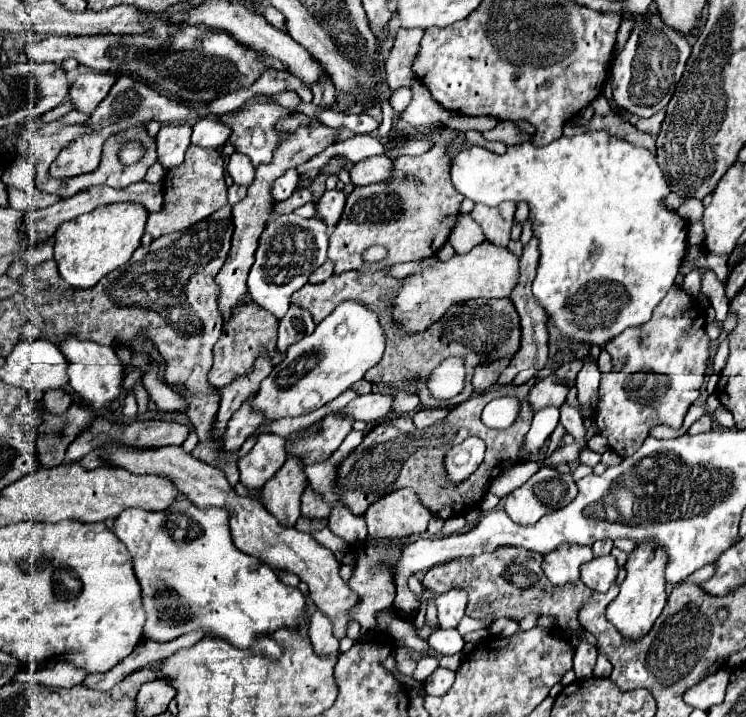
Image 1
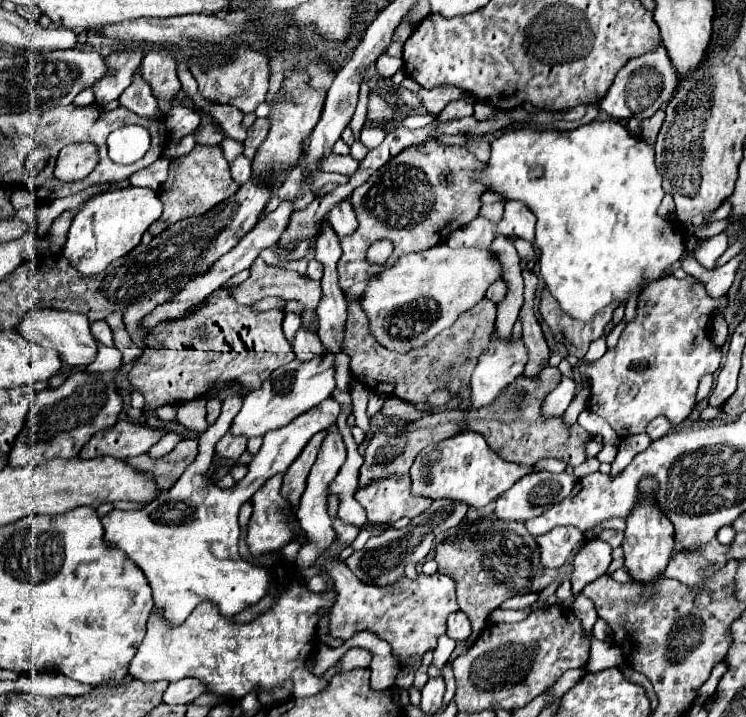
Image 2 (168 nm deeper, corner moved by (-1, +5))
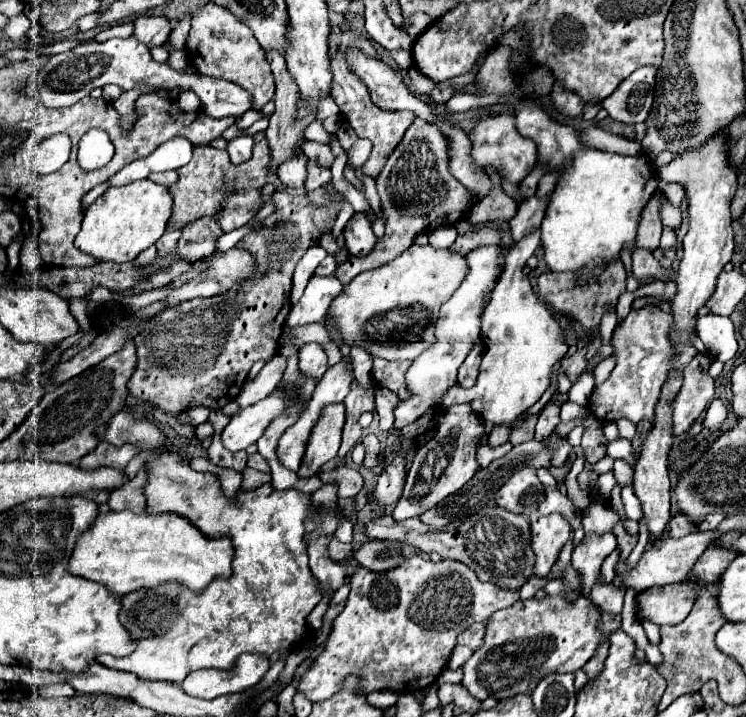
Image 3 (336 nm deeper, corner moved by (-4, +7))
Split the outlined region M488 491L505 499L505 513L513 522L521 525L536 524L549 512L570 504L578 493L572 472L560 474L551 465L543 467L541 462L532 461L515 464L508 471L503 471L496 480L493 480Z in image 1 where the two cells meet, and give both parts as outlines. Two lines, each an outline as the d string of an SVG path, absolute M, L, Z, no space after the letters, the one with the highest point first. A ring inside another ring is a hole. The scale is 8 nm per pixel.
M525 461L525 463L515 464L508 471L503 471L500 476L497 476L488 491L499 498L504 498L513 490L523 486L527 480L537 474L541 467L541 462Z
M551 465L542 466L537 474L527 480L523 486L504 497L504 510L513 522L521 525L532 525L536 524L541 517L545 517L549 512L564 508L565 505L570 504L577 496L577 493L576 481L573 480L572 472L560 474Z

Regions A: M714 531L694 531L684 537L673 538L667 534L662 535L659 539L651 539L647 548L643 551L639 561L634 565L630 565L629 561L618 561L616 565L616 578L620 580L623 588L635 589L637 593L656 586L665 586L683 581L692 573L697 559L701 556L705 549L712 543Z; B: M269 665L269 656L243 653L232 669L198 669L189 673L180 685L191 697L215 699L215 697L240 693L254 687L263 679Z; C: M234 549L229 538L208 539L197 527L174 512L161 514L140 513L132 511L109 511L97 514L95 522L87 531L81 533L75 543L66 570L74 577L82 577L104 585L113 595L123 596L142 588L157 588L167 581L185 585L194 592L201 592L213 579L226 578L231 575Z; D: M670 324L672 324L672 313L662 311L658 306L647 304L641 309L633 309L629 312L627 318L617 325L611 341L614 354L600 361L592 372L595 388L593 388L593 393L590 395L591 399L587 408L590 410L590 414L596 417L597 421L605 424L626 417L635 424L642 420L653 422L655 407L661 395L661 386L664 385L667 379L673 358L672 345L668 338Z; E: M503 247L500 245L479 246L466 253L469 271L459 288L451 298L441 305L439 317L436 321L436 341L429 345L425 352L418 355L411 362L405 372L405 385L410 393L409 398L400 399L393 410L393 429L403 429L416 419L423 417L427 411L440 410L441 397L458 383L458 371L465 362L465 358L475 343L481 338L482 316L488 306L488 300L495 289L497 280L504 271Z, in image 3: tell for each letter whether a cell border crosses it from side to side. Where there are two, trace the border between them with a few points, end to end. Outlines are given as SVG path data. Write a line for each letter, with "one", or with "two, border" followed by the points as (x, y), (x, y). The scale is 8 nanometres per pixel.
A: one
B: one
C: one
D: two, border (613, 354), (616, 361), (614, 367), (608, 377), (595, 386)
E: one

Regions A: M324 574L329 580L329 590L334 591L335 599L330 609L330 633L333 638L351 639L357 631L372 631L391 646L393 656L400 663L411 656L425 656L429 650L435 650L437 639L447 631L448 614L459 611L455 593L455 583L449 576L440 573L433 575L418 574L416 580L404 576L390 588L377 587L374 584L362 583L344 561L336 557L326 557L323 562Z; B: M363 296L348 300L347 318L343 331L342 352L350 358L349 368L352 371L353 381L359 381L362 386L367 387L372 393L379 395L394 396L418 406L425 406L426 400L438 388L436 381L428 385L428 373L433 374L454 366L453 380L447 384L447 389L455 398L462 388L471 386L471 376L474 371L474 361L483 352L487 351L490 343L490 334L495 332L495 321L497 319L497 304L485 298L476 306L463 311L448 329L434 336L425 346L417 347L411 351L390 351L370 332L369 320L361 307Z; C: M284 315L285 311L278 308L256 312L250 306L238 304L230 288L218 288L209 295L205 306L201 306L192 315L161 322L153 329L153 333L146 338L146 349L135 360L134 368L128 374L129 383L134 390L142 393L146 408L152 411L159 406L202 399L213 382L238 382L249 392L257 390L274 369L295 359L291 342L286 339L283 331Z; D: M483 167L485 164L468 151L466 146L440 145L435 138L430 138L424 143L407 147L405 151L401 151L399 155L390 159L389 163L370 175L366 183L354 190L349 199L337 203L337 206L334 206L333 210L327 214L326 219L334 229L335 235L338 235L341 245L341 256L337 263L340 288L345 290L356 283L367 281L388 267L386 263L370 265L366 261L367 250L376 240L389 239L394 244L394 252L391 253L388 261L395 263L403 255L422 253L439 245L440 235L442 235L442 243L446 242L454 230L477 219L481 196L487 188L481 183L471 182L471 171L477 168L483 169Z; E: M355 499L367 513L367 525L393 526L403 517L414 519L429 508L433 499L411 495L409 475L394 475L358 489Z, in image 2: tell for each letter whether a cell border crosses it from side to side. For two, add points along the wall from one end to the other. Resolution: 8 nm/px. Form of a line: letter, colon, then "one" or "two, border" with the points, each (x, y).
A: one
B: one
C: one
D: two, border (349, 199), (349, 203), (356, 215), (357, 225), (351, 233), (339, 238)
E: one

